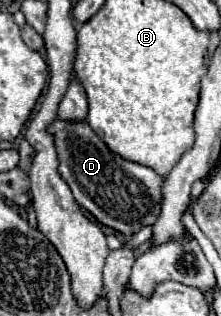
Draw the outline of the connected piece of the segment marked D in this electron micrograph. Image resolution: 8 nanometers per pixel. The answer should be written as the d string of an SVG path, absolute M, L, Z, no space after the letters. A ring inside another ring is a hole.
M54 119L48 129L54 137L58 153L58 173L68 183L76 203L90 211L98 223L130 237L146 225L154 225L162 209L162 183L164 179L150 167L130 163L120 155L112 157L106 143L90 129L86 121ZM134 187L134 197L130 193Z

